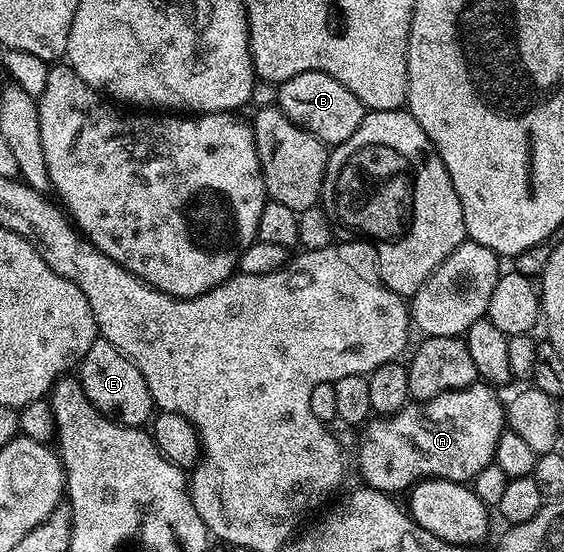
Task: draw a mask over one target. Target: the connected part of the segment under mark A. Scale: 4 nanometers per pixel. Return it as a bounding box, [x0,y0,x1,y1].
[357,383,507,495]

